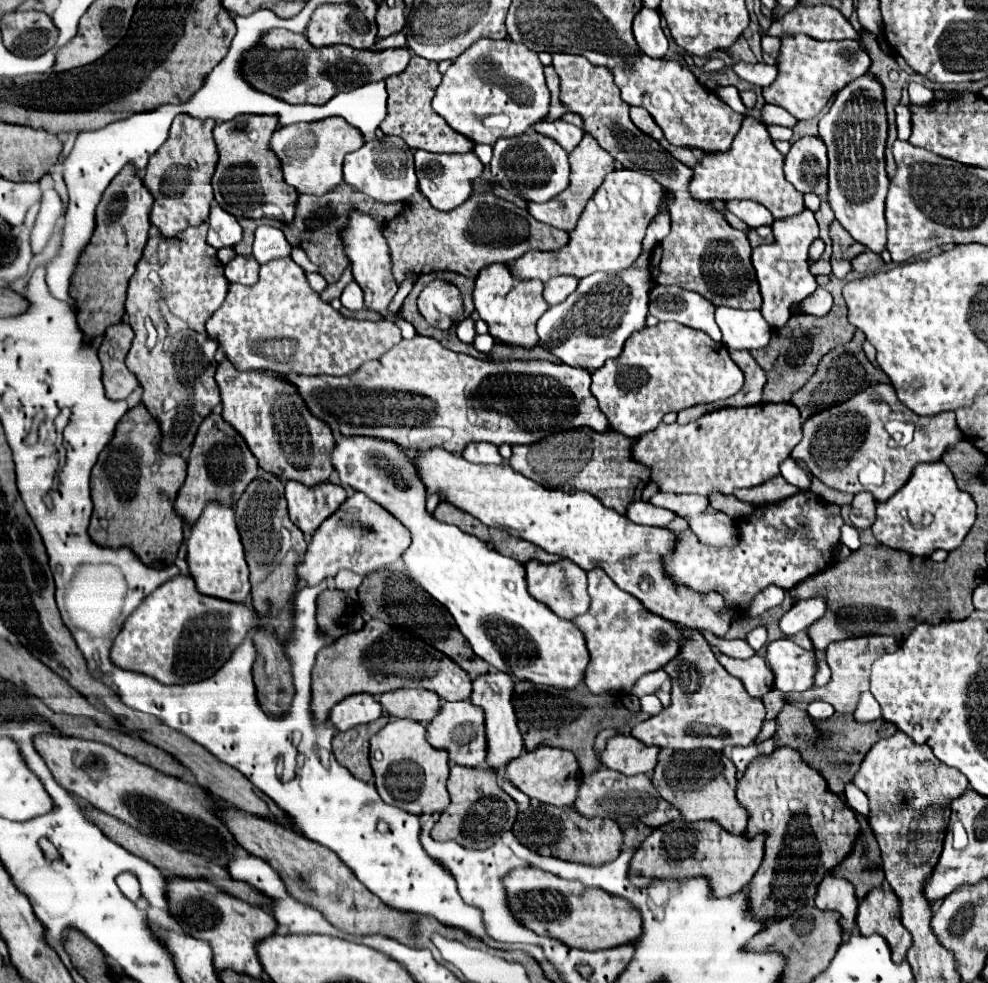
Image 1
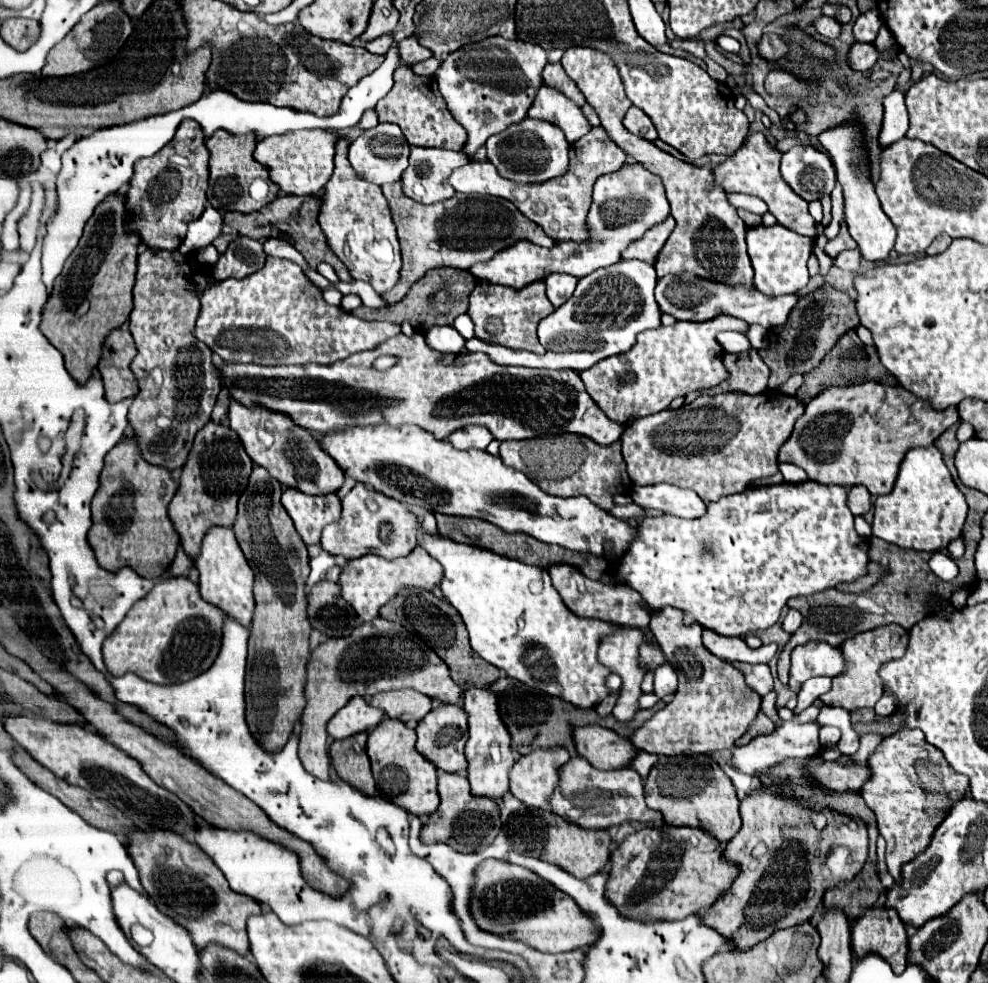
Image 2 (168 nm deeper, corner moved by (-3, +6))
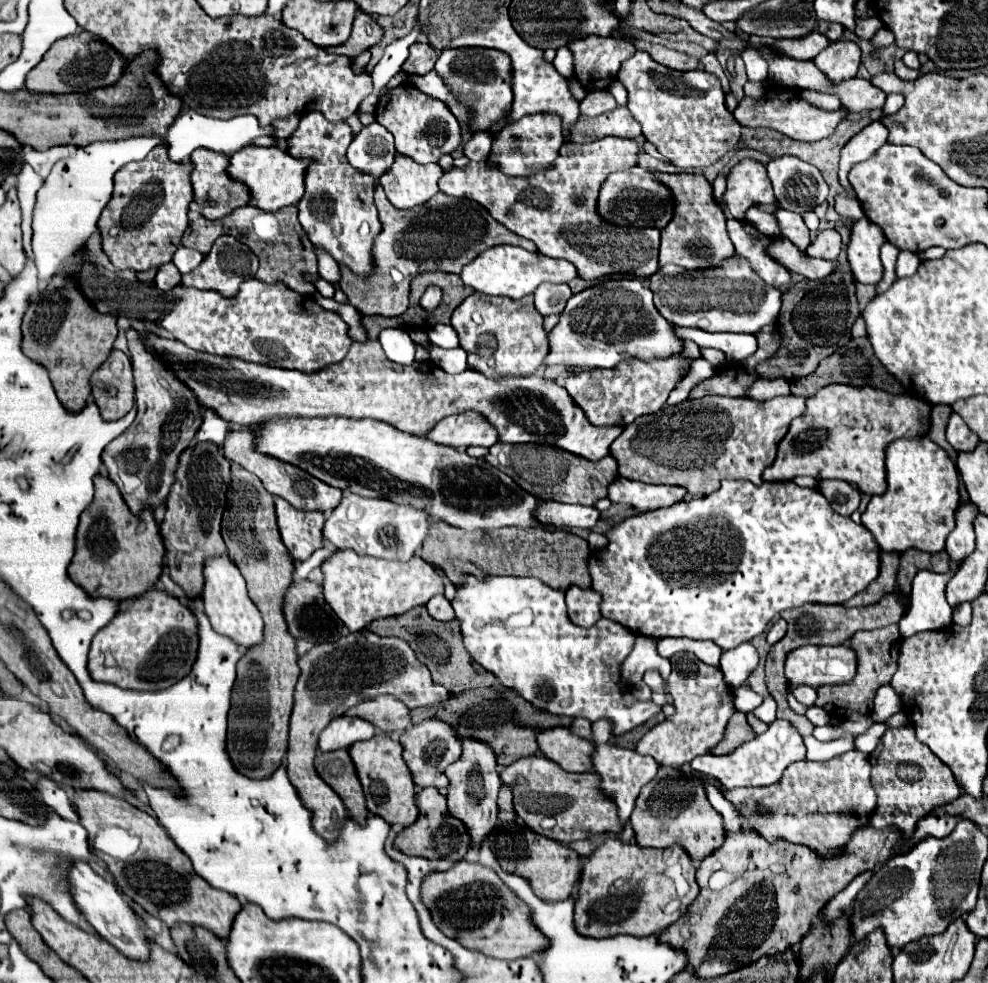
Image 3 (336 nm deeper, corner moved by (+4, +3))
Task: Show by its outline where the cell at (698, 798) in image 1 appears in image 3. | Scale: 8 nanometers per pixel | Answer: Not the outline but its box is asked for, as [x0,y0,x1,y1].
[628,766,726,866]

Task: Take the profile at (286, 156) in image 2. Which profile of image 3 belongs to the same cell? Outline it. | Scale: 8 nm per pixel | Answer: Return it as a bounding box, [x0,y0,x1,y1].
[228,146,308,212]

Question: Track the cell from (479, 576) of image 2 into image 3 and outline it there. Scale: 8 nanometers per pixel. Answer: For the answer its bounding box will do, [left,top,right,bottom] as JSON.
[452,576,662,736]

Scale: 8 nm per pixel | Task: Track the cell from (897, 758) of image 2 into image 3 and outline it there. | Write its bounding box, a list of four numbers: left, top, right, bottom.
[870,726,962,838]

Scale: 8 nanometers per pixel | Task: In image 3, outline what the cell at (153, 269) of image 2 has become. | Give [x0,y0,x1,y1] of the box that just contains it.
[102,330,200,518]

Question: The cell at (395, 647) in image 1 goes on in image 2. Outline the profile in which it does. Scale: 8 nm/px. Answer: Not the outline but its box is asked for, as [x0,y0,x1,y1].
[299,617,463,779]

